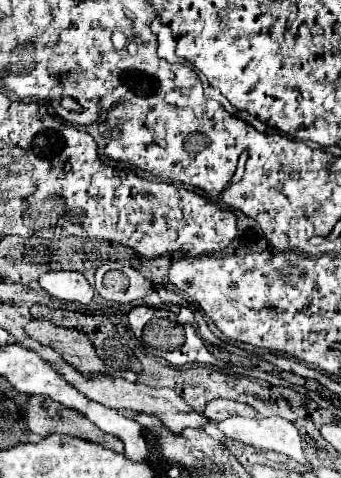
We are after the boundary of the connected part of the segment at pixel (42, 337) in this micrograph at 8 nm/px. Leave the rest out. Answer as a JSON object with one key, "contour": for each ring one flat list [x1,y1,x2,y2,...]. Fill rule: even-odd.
{"contour":[[31,320,25,326,25,332,39,344,51,346,57,354,63,356,65,362,73,364,75,368,81,368,81,372,103,372,105,370,103,360,95,354,91,340,81,330,61,328,45,320]]}

